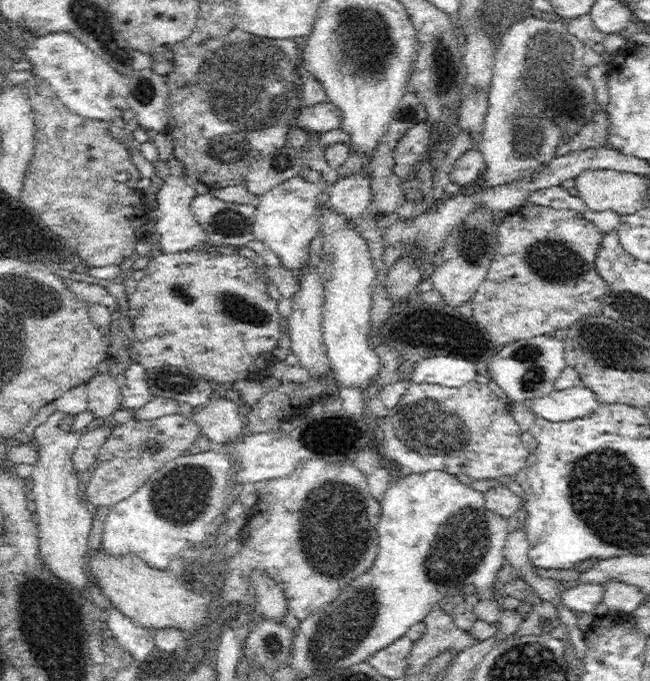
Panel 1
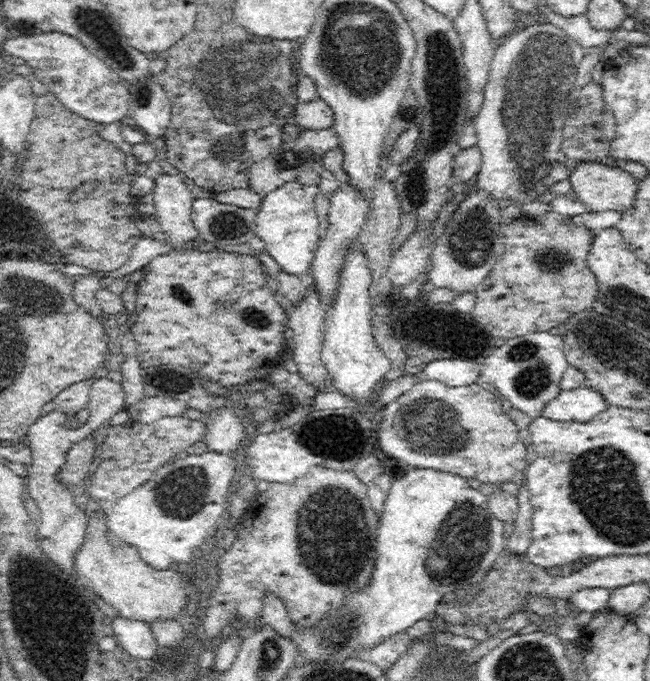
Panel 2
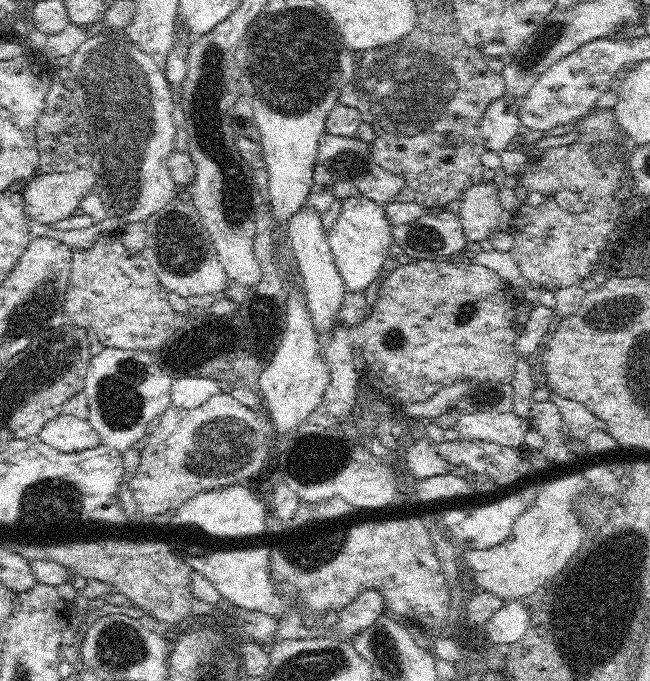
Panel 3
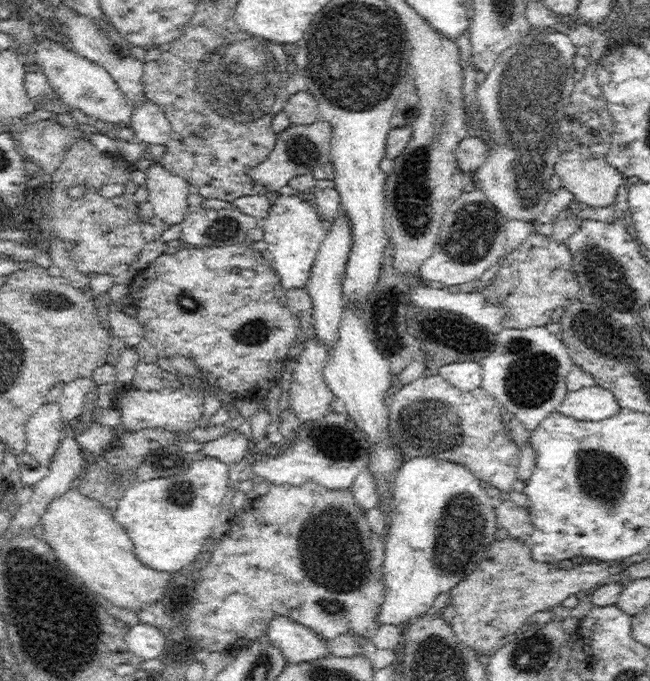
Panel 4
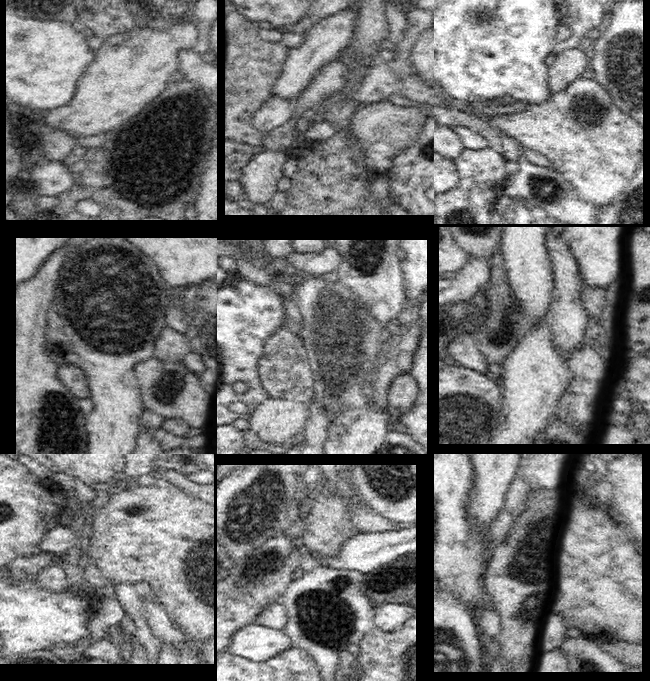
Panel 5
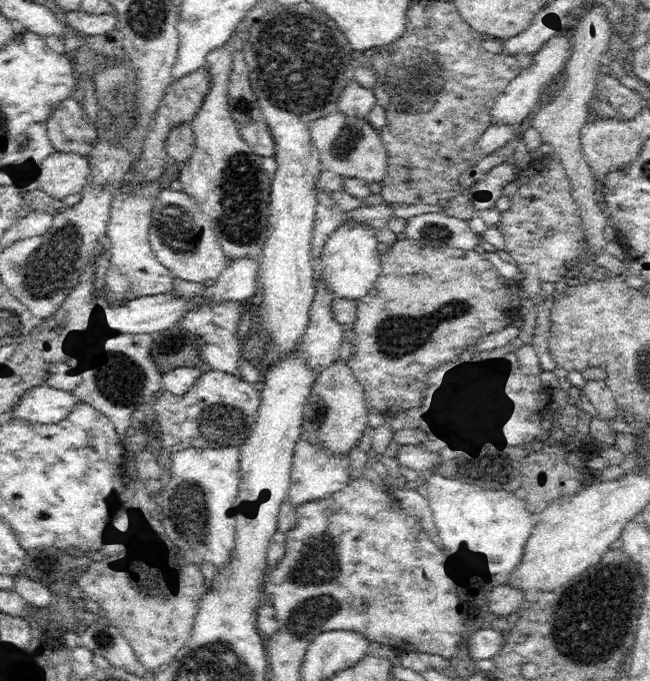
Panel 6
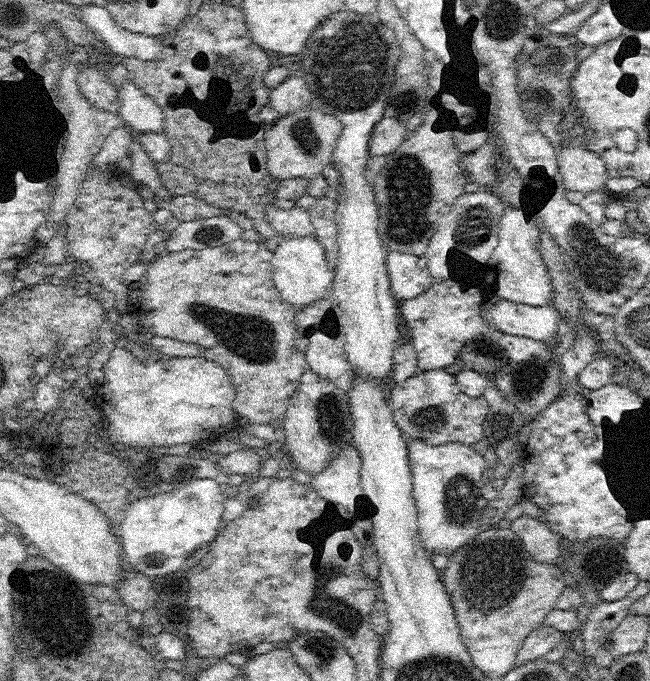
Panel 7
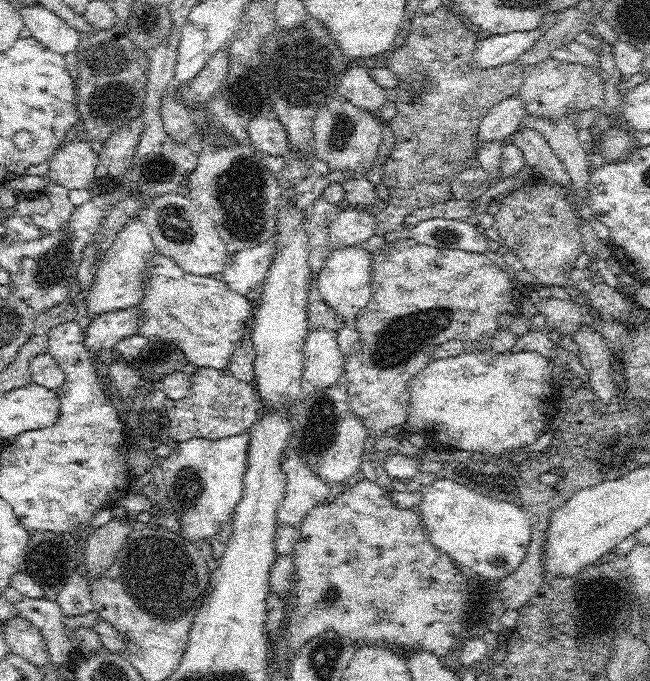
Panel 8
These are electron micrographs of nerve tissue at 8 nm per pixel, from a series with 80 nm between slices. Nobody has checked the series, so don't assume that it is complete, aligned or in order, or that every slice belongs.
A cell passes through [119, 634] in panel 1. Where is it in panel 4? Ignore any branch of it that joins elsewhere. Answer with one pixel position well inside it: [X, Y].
[146, 642]

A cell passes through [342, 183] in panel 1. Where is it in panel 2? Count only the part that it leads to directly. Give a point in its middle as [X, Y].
[348, 207]

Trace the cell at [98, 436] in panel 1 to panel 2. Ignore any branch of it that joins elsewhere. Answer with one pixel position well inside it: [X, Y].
[79, 458]

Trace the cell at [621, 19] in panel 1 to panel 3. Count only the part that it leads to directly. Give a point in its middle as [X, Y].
[50, 16]

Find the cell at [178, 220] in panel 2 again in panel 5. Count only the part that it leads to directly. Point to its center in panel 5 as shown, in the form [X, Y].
[260, 179]

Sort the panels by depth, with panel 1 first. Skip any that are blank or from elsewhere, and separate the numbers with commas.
1, 2, 3, 4, 5, 6, 7, 8

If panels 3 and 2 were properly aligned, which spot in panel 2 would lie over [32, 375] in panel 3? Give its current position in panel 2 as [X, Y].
[619, 351]

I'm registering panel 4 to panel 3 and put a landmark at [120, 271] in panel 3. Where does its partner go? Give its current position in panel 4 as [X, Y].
[530, 259]

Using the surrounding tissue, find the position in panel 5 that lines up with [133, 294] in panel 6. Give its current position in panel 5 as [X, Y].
[341, 533]

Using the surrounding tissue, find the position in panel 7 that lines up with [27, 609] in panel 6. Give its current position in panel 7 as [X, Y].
[622, 609]

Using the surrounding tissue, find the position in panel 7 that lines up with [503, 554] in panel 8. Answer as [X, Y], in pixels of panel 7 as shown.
[146, 554]

